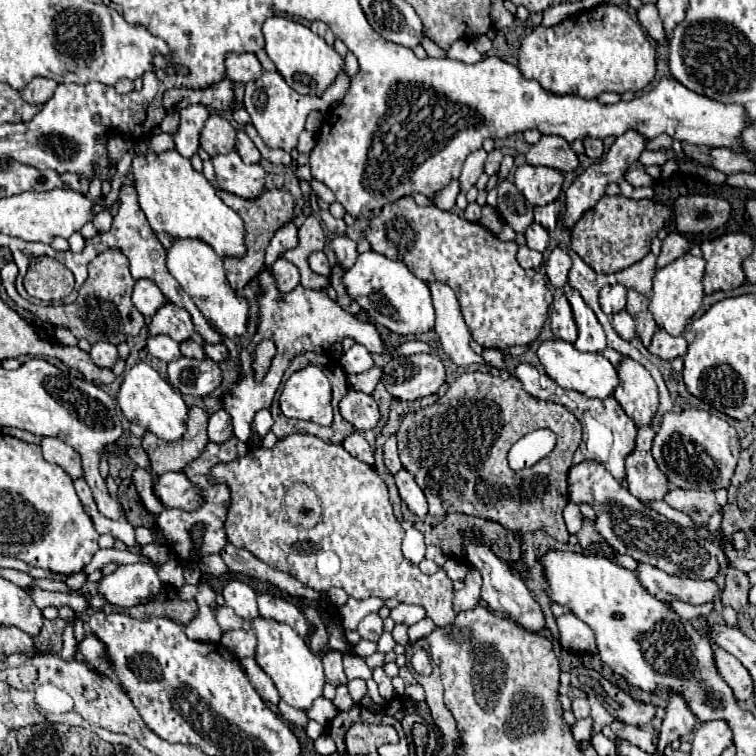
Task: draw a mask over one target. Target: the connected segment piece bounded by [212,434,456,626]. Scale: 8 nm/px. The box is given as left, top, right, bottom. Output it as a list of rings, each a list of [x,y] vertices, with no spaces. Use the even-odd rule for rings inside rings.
[[[290,434],[288,438],[278,440],[276,446],[270,450],[260,446],[250,450],[244,458],[236,458],[236,462],[216,466],[216,470],[212,470],[212,478],[216,478],[216,482],[228,482],[232,490],[232,506],[228,508],[226,534],[236,548],[246,548],[264,564],[280,572],[292,574],[304,586],[316,588],[320,592],[338,586],[356,600],[366,600],[372,596],[382,600],[396,598],[398,602],[424,606],[428,618],[432,618],[436,626],[448,626],[454,622],[456,612],[452,610],[454,592],[452,592],[450,578],[444,574],[442,568],[436,574],[426,576],[420,572],[416,564],[404,560],[400,550],[404,528],[392,512],[392,504],[388,500],[388,488],[384,480],[376,474],[372,466],[352,458],[342,446],[328,444],[308,434]],[[296,482],[308,484],[322,502],[322,518],[310,530],[292,526],[286,518],[284,492]]]

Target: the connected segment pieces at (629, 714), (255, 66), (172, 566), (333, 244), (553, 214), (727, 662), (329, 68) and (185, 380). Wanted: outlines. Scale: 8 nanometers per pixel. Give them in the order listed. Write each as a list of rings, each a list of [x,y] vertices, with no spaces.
[[[598,676],[598,682],[602,684],[604,692],[620,704],[620,708],[616,710],[616,720],[620,720],[622,724],[630,724],[630,726],[646,726],[654,714],[656,714],[656,708],[652,704],[642,704],[642,702],[636,702],[632,700],[628,694],[624,694],[620,688],[616,688],[614,684],[610,684],[608,680],[604,680],[602,676]]]
[[[230,54],[226,58],[226,74],[232,82],[250,82],[264,74],[262,64],[258,62],[256,54]]]
[[[168,560],[166,564],[160,566],[158,570],[158,576],[160,576],[160,582],[164,586],[174,586],[174,588],[182,588],[186,584],[184,580],[184,572],[182,572],[182,566],[178,560]]]
[[[334,236],[330,240],[330,250],[336,254],[336,258],[338,258],[342,268],[352,266],[352,262],[356,262],[356,258],[358,258],[356,242],[350,240],[348,236]]]
[[[558,200],[540,207],[534,207],[534,221],[542,225],[548,231],[556,228],[562,207]]]
[[[712,640],[710,644],[714,648],[714,662],[720,670],[720,676],[728,682],[728,686],[732,686],[738,700],[748,700],[752,696],[750,672],[740,664],[738,658],[732,658],[732,654],[724,654],[724,650],[720,650]]]
[[[272,16],[262,26],[266,44],[264,50],[268,58],[274,62],[282,78],[288,82],[290,88],[294,88],[298,94],[310,94],[320,96],[340,74],[344,68],[344,60],[336,54],[332,46],[328,46],[318,34],[314,34],[310,28],[302,26],[300,22],[288,20],[284,16]]]
[[[180,358],[168,364],[168,382],[180,392],[190,396],[208,396],[214,388],[220,386],[222,374],[216,362],[210,358],[194,360],[194,358]]]

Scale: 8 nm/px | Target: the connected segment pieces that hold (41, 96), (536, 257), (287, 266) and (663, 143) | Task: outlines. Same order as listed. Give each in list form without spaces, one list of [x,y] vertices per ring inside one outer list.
[[[34,78],[24,90],[22,90],[22,98],[28,104],[44,104],[48,102],[48,98],[52,98],[54,90],[56,90],[56,82],[50,78]]]
[[[520,246],[520,250],[518,250],[518,264],[520,264],[522,268],[540,268],[542,260],[544,260],[544,258],[542,258],[540,252],[530,250],[528,246]]]
[[[276,260],[272,266],[272,274],[274,274],[280,290],[294,290],[300,284],[298,268],[288,260]]]
[[[660,134],[654,140],[646,142],[646,150],[652,150],[652,152],[656,152],[656,150],[670,150],[670,148],[672,148],[672,138],[668,134]]]

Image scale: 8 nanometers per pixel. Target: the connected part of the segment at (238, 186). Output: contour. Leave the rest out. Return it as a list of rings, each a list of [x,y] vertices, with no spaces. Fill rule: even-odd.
[[[236,150],[212,158],[216,172],[216,188],[254,200],[264,192],[266,172],[260,164],[244,164]]]

